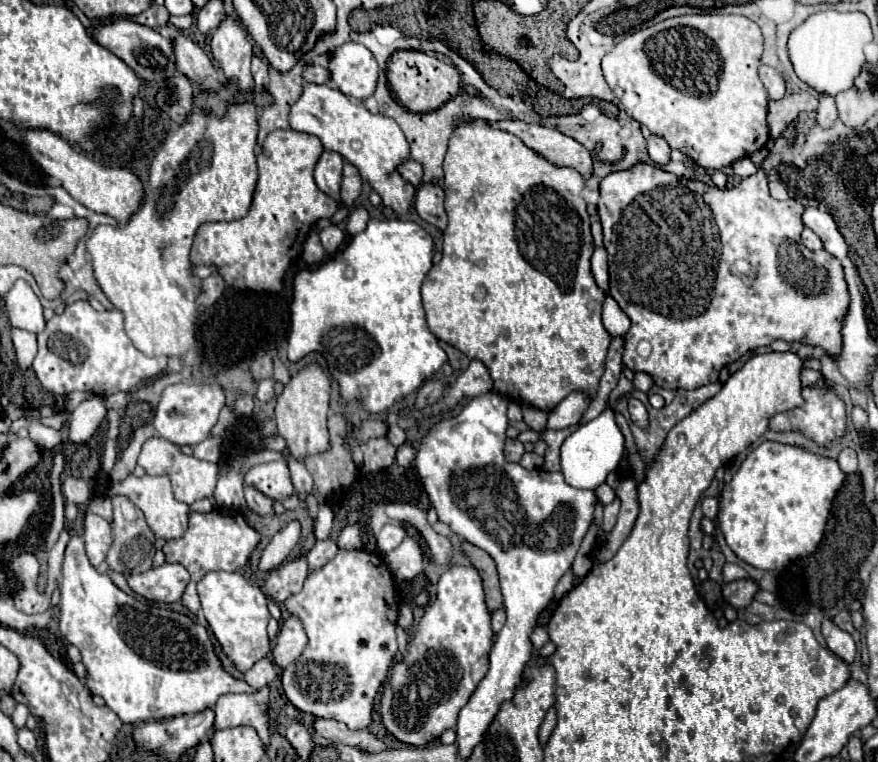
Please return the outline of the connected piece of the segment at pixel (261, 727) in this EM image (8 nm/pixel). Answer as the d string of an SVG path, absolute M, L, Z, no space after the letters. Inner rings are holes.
M268 686L262 687L258 693L244 693L244 695L222 695L214 707L216 711L216 721L214 729L228 729L228 727L240 727L248 725L254 727L268 745L268 711L270 689Z

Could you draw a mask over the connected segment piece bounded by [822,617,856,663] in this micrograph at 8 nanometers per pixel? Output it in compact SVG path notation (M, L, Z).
M826 617L822 621L822 635L824 635L830 651L834 651L846 663L854 661L854 657L856 657L856 643L854 643L854 639L852 639L850 633L842 631L832 619Z

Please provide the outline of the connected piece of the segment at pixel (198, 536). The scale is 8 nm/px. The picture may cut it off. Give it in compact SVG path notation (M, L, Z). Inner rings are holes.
M214 509L210 513L190 513L190 525L186 533L180 539L170 539L162 547L168 563L182 563L190 571L190 585L186 587L182 595L182 603L196 613L200 609L196 583L208 573L208 571L238 571L242 569L252 551L256 549L260 541L260 533L252 529L240 511L234 509Z

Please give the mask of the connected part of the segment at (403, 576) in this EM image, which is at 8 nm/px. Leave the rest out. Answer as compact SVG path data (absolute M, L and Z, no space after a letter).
M406 537L392 553L384 557L384 563L396 581L412 579L422 571L422 549L412 537Z

